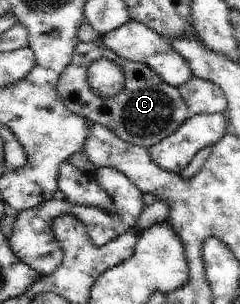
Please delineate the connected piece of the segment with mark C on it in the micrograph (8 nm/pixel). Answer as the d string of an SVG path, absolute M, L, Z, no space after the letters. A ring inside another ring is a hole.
M102 36L96 42L88 44L79 42L72 62L60 76L57 90L66 108L77 116L106 126L124 142L146 149L171 136L189 118L188 106L182 99L178 88L164 82L158 74L144 64L130 62L130 60L117 56L110 48L103 45ZM101 57L111 59L124 72L124 80L126 80L124 88L120 94L112 98L96 96L88 84L88 68L92 62L100 60Z

